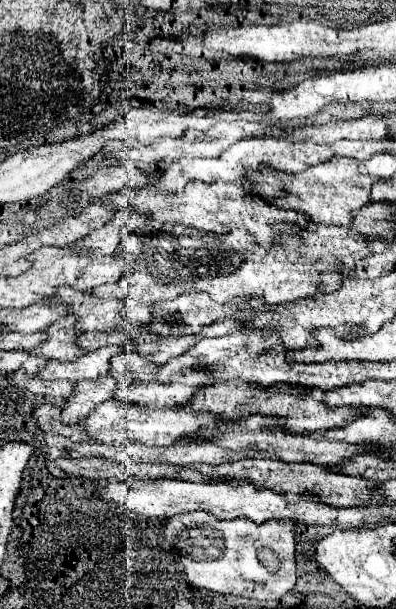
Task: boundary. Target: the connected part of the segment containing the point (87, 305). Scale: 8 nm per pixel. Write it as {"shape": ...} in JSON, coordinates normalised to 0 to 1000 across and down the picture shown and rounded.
{"shape":[[[144,473],[139,489],[179,499],[179,516],[194,519],[194,542],[295,542],[316,532],[306,509],[316,493],[245,489],[225,479],[199,479],[194,473]]]}

